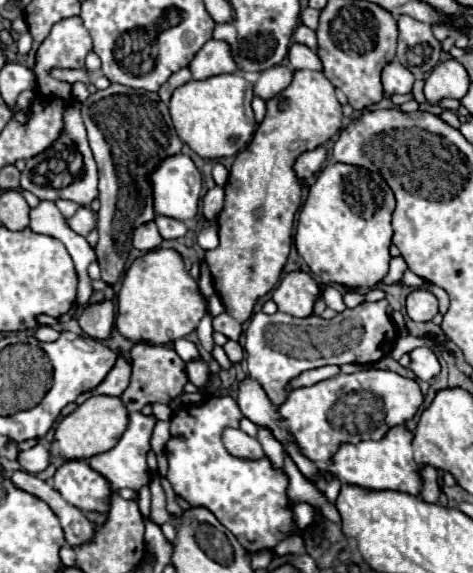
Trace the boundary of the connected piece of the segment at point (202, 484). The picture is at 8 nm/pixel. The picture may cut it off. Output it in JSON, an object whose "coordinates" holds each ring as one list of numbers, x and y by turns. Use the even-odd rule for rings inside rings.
{"coordinates":[[206,396,206,404,194,406,194,404,184,404,180,410,172,416,170,420,170,434,172,438,166,444,166,458,168,458,168,480,174,488,174,492,184,498,192,506,206,506,216,514,216,518,238,538,238,542,248,550,248,552,260,552,260,550,270,550,290,538,298,536,300,530,296,528,294,522,294,512,290,508,290,498,288,498,288,476,282,468,274,468,268,456,260,460,244,460,232,456,224,444,222,444,222,434,224,427,237,427,242,418,242,412,236,404,234,398,230,396,216,396,210,398]]}

